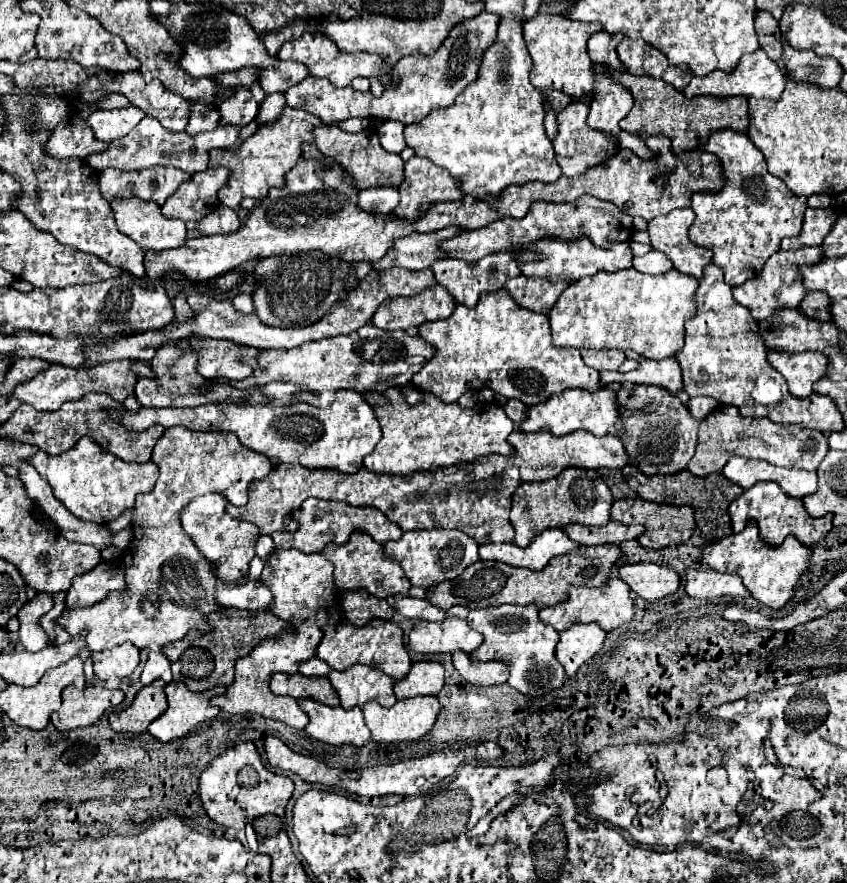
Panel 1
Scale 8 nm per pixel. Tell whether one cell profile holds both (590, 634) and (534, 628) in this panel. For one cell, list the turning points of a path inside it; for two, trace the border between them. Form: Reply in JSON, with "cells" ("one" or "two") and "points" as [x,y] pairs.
{"cells":"two","points":[[558,632],[559,642],[557,643],[555,649],[555,655],[557,661],[559,661],[559,663],[564,667],[567,679]]}

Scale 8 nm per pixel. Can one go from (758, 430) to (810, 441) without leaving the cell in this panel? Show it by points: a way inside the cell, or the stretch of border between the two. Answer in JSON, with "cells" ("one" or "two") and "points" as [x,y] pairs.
{"cells":"one","points":[[779,444]]}

